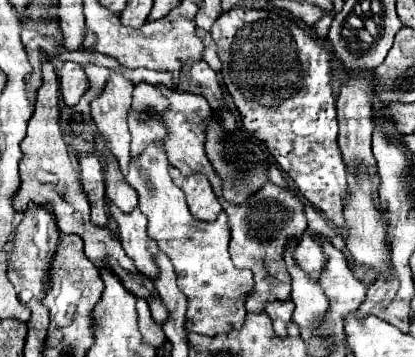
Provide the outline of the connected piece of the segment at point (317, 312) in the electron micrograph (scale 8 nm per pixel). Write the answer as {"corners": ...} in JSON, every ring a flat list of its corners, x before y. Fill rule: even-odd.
{"corners":[[290,241,286,247,286,255,284,255,288,273,292,277,292,295,290,297,296,303,292,321,300,327,302,339,310,341,312,331,316,331,314,319,320,319,328,311,328,299,326,299,322,287,316,281,310,281,308,275,294,263,294,259,292,259,294,249,296,249,296,241]]}

